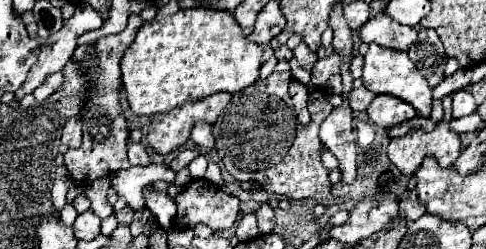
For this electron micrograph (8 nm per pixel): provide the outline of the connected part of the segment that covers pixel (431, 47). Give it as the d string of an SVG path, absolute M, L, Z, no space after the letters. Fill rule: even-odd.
M418 27L418 37L408 49L408 57L414 61L418 71L426 77L430 87L436 87L444 79L446 55L444 55L442 41L434 33L434 29Z

